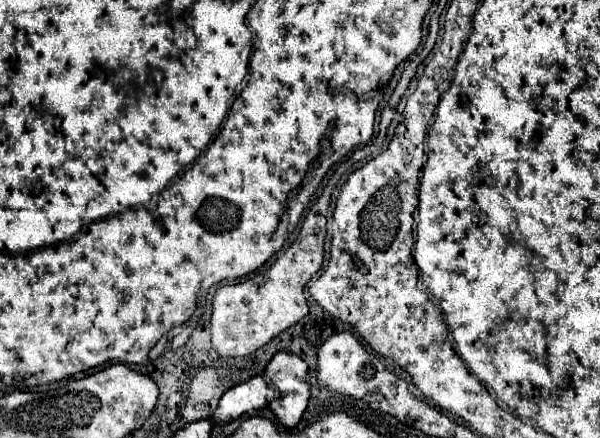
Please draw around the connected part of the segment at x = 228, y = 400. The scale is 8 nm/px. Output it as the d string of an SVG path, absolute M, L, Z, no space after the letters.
M262 374L250 378L248 382L232 386L224 392L218 402L218 408L214 410L216 422L230 422L250 410L260 410L266 406L272 411L270 399L268 401L268 388L270 386Z

